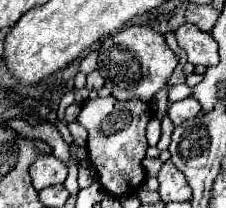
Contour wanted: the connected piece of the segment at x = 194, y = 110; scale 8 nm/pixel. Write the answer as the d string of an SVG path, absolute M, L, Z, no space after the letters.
M187 97L187 99L177 101L177 103L173 103L173 105L169 107L169 117L171 117L171 121L173 121L175 125L179 125L181 121L195 117L199 111L201 111L199 101L195 101L195 97Z

